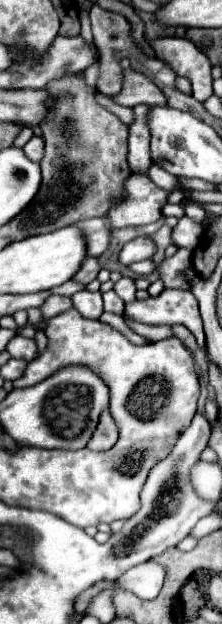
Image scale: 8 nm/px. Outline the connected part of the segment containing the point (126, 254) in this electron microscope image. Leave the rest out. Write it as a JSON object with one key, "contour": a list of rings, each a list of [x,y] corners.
{"contour":[[[135,238],[123,246],[123,250],[119,252],[119,262],[123,266],[131,266],[133,262],[141,262],[141,260],[151,258],[153,252],[155,252],[155,244],[151,240]]]}

